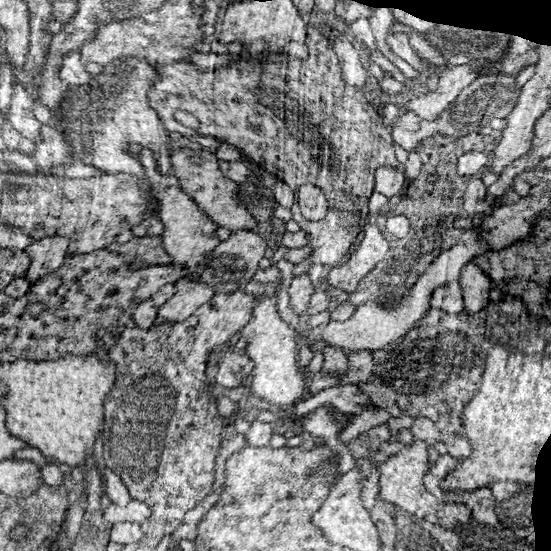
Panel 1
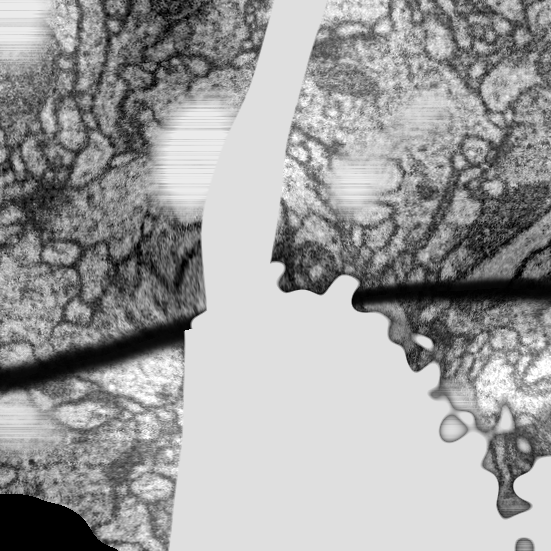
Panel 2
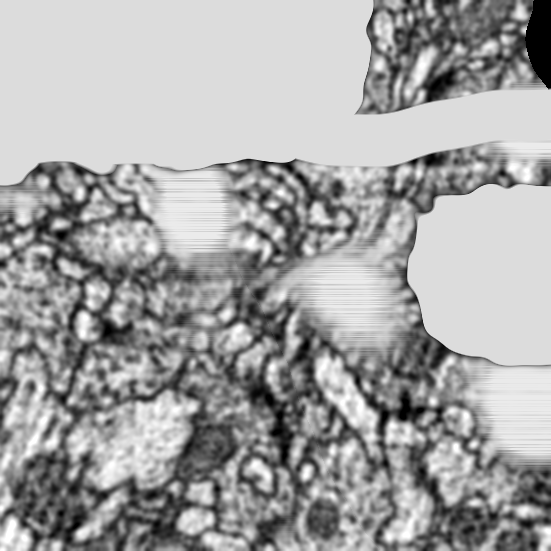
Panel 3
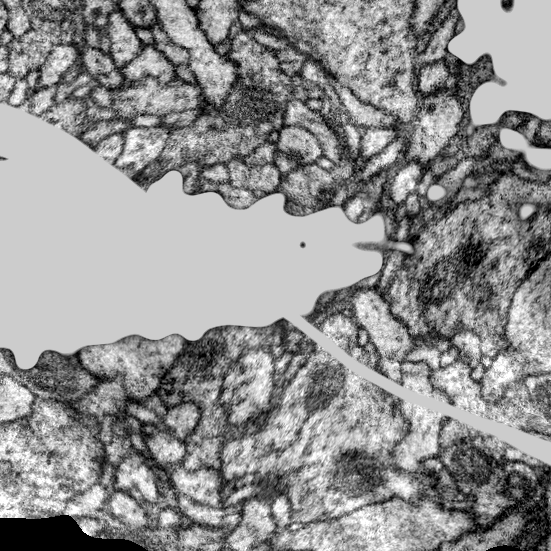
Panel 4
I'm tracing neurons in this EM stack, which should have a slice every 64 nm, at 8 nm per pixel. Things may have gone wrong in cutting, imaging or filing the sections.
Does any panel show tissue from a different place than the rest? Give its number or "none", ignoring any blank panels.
none

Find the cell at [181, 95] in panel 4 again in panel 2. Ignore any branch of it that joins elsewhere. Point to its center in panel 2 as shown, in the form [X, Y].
[119, 202]

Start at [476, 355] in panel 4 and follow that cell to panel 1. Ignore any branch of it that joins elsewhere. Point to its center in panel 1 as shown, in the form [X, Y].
[423, 429]

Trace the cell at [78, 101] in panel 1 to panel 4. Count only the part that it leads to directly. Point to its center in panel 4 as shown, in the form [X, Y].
[219, 9]

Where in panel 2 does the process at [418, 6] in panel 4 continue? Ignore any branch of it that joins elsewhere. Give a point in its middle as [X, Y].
[441, 43]

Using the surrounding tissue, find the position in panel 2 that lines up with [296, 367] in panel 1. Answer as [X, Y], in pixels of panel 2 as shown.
[402, 313]

